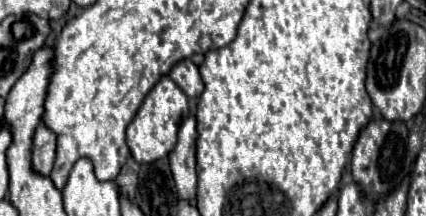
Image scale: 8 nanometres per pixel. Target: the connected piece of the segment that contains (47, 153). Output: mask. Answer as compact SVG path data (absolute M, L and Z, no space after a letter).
M41 123L33 139L33 167L41 175L51 173L53 161L55 161L55 149L57 149L57 135Z

